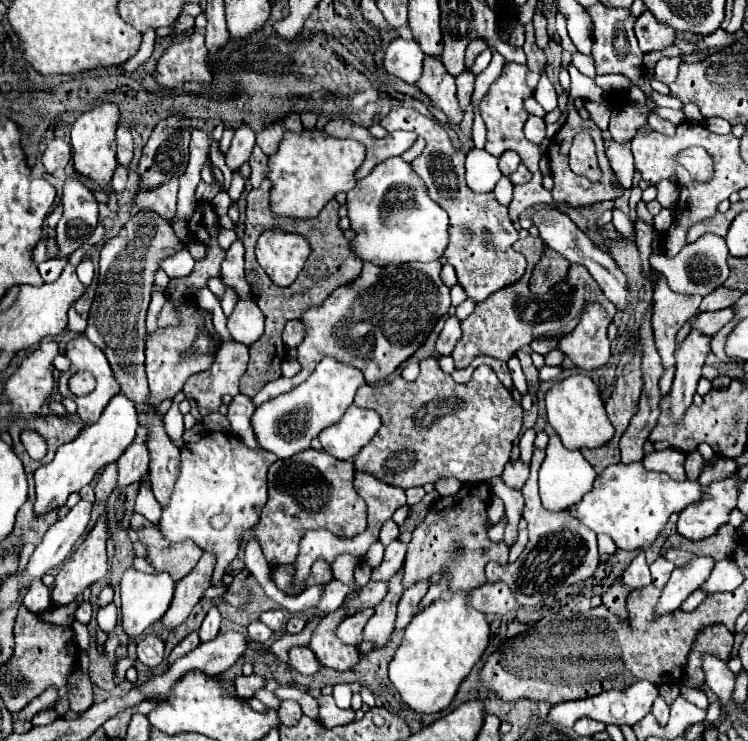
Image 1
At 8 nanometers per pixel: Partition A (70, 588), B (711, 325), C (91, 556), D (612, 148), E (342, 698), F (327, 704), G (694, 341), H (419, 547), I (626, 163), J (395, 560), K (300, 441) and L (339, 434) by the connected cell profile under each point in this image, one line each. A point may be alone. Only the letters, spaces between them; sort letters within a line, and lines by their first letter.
A C
B
D I
E
F
G
H
J
K
L

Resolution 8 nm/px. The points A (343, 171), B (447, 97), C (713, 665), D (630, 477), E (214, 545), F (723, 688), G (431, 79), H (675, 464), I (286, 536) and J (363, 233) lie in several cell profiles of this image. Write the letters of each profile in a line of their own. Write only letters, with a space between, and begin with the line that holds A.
A
B G
C F
D
E
H
I
J

